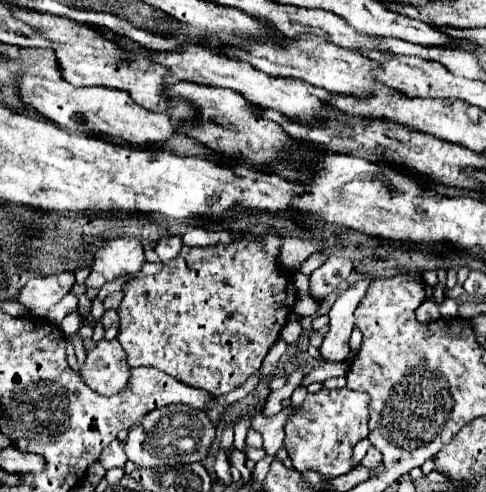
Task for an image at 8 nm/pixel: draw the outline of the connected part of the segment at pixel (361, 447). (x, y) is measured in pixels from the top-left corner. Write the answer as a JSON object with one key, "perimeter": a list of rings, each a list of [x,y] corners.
{"perimeter":[[[358,441],[358,443],[354,445],[354,449],[352,449],[352,461],[354,461],[354,467],[360,467],[360,461],[364,459],[368,447],[370,447],[368,441]]]}

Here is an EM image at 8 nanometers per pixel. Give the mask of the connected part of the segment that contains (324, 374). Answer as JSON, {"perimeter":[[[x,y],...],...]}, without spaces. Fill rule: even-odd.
{"perimeter":[[[322,363],[318,367],[314,367],[302,381],[304,387],[308,387],[310,383],[314,381],[320,381],[324,383],[326,379],[332,379],[332,377],[344,377],[348,371],[348,365],[346,363]]]}

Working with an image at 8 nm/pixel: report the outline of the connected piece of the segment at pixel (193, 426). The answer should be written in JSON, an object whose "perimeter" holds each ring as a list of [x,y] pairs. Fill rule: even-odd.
{"perimeter":[[[182,403],[166,405],[144,415],[140,425],[130,429],[124,441],[124,453],[128,461],[148,469],[158,469],[162,465],[176,465],[176,463],[194,463],[206,457],[206,451],[210,449],[216,435],[218,429],[212,427],[210,419],[202,409]]]}

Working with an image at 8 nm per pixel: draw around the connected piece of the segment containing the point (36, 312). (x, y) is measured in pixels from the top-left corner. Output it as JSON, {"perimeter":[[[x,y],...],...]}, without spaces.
{"perimeter":[[[72,271],[54,273],[46,277],[34,277],[22,287],[18,301],[30,311],[30,315],[46,317],[48,309],[54,307],[72,289],[72,285],[74,285]]]}

